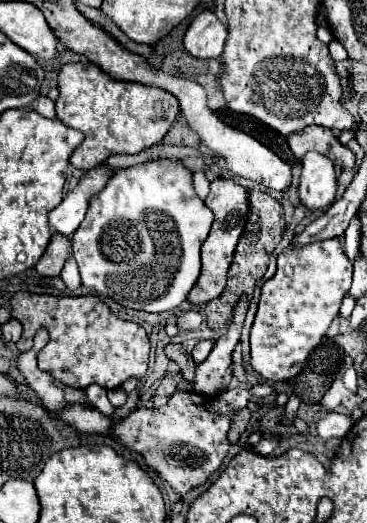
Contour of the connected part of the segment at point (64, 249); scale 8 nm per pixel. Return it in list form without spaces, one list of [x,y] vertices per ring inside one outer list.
[[[52,234],[52,240],[44,252],[44,256],[40,258],[40,262],[36,264],[36,270],[42,276],[60,276],[66,260],[72,256],[72,246],[70,240],[62,234]]]

